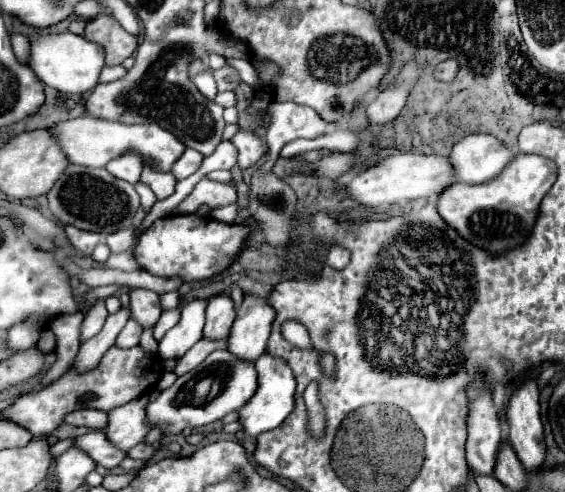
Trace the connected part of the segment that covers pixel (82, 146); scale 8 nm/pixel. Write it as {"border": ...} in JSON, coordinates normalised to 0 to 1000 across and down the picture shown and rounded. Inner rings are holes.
{"border":[[[143,236],[133,244],[112,244],[94,252],[90,272],[97,272],[97,289],[104,289],[104,301],[112,305],[115,321],[126,333],[147,333],[147,337],[165,337],[179,341],[186,337],[196,321],[207,321],[211,313],[225,305],[239,305],[260,333],[299,350],[306,329],[324,313],[327,297],[310,280],[310,272],[281,260],[278,252],[239,252],[225,256],[214,248],[193,248],[193,244],[175,244],[161,236]]]}

